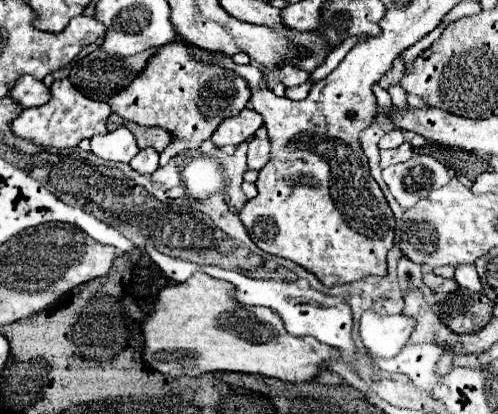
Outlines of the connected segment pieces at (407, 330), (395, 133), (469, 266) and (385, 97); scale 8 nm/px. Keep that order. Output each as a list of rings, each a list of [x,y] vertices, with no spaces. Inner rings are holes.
[[[366,313],[360,319],[360,335],[372,357],[392,357],[408,343],[414,325],[416,321],[404,313],[378,319],[372,319],[372,313]]]
[[[398,129],[388,131],[388,133],[380,139],[380,147],[382,147],[382,149],[394,149],[394,147],[398,147],[398,145],[402,145],[402,143],[404,143],[404,137],[402,137],[402,131],[398,131]]]
[[[462,263],[460,267],[456,267],[454,279],[464,289],[470,289],[470,291],[480,291],[482,289],[480,277],[478,277],[478,271],[476,271],[476,265],[474,263]]]
[[[376,85],[376,87],[372,89],[372,91],[374,91],[374,95],[376,95],[376,99],[378,99],[378,105],[382,107],[382,111],[384,111],[384,113],[388,113],[388,111],[392,109],[392,101],[390,101],[390,93],[388,93],[386,89],[382,89],[380,85]]]

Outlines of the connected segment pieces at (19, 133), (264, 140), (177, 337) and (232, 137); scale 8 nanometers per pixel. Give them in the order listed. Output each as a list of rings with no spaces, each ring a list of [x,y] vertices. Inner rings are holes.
[[[68,79],[54,81],[50,85],[52,99],[40,107],[24,109],[14,121],[12,121],[12,133],[20,139],[32,141],[38,147],[52,145],[56,149],[64,147],[76,147],[82,139],[92,139],[98,133],[106,133],[106,119],[112,113],[108,103],[92,101],[84,97]]]
[[[256,133],[248,149],[248,169],[260,171],[268,163],[268,159],[270,159],[270,141],[268,137],[262,137]]]
[[[194,273],[188,281],[180,285],[168,285],[158,293],[154,313],[142,323],[144,329],[144,361],[148,367],[180,377],[180,375],[202,375],[214,371],[240,371],[240,373],[258,373],[266,377],[276,377],[280,381],[314,381],[320,371],[326,369],[326,357],[340,357],[340,351],[328,347],[312,337],[294,337],[284,331],[282,319],[264,307],[244,305],[234,297],[234,287],[226,281],[214,279],[206,273]]]
[[[244,109],[236,117],[224,119],[218,125],[218,129],[214,131],[212,141],[218,147],[238,145],[238,143],[246,141],[248,137],[252,137],[260,125],[262,125],[262,117],[256,111],[252,111],[252,109]]]

